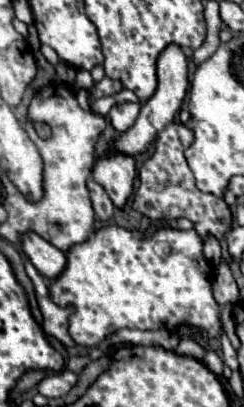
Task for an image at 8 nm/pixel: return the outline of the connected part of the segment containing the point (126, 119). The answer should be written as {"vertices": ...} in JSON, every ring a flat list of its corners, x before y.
{"vertices":[[125,102,125,104,115,104,109,112,111,124,117,132,127,132,131,124,135,124,139,116,139,104,137,102]]}

